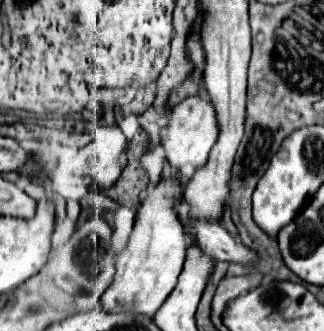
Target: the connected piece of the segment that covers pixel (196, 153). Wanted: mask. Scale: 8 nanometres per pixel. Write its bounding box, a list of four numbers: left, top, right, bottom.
[162,95,220,169]

